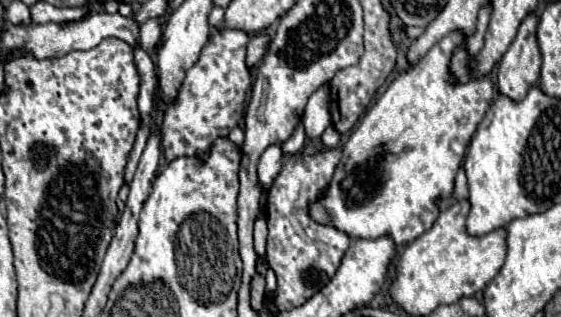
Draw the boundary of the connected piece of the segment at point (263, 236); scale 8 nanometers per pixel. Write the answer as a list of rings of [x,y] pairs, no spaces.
[[[257,217],[257,221],[255,221],[255,251],[257,251],[259,259],[263,259],[265,241],[267,241],[267,223],[263,217]]]

